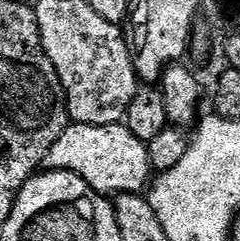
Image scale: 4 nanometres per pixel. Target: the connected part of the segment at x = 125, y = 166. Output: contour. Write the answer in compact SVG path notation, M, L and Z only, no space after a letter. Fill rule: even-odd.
M71 122L46 154L45 166L51 171L71 171L99 195L136 195L147 190L152 179L147 144L142 143L122 123L88 125Z

